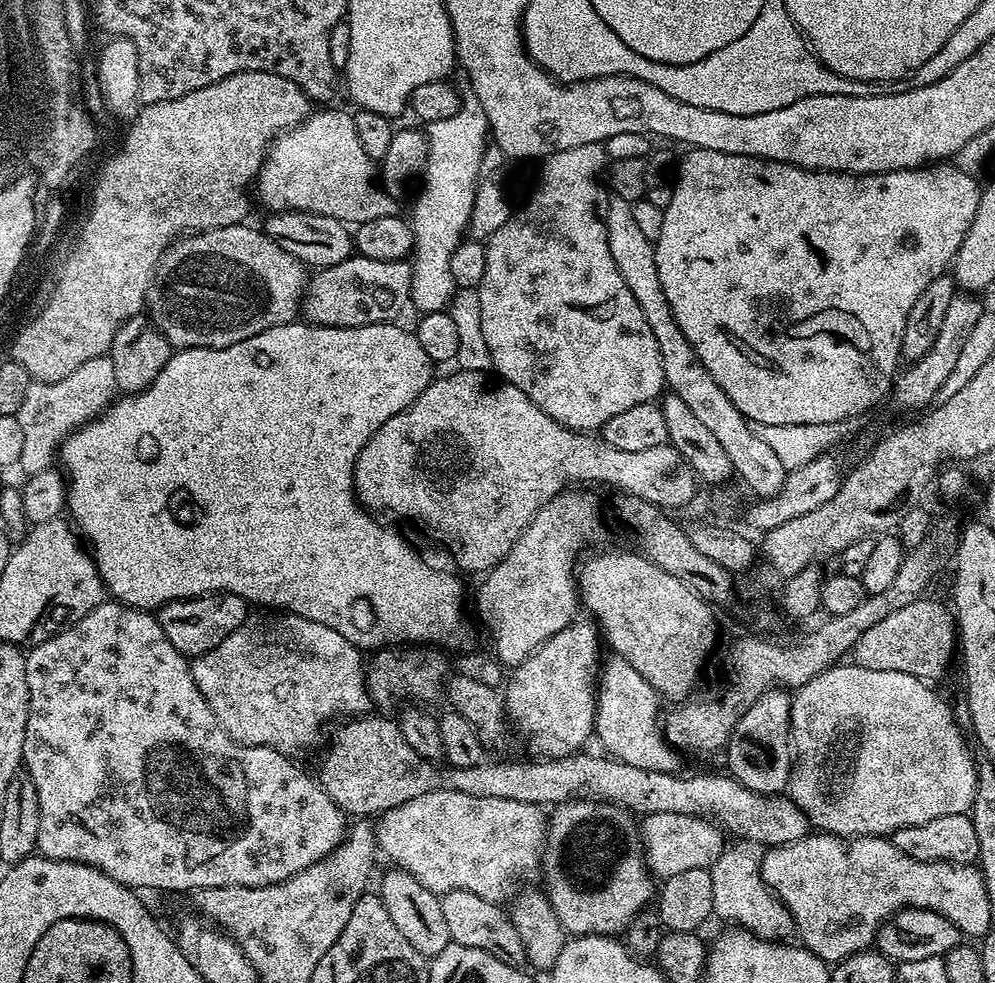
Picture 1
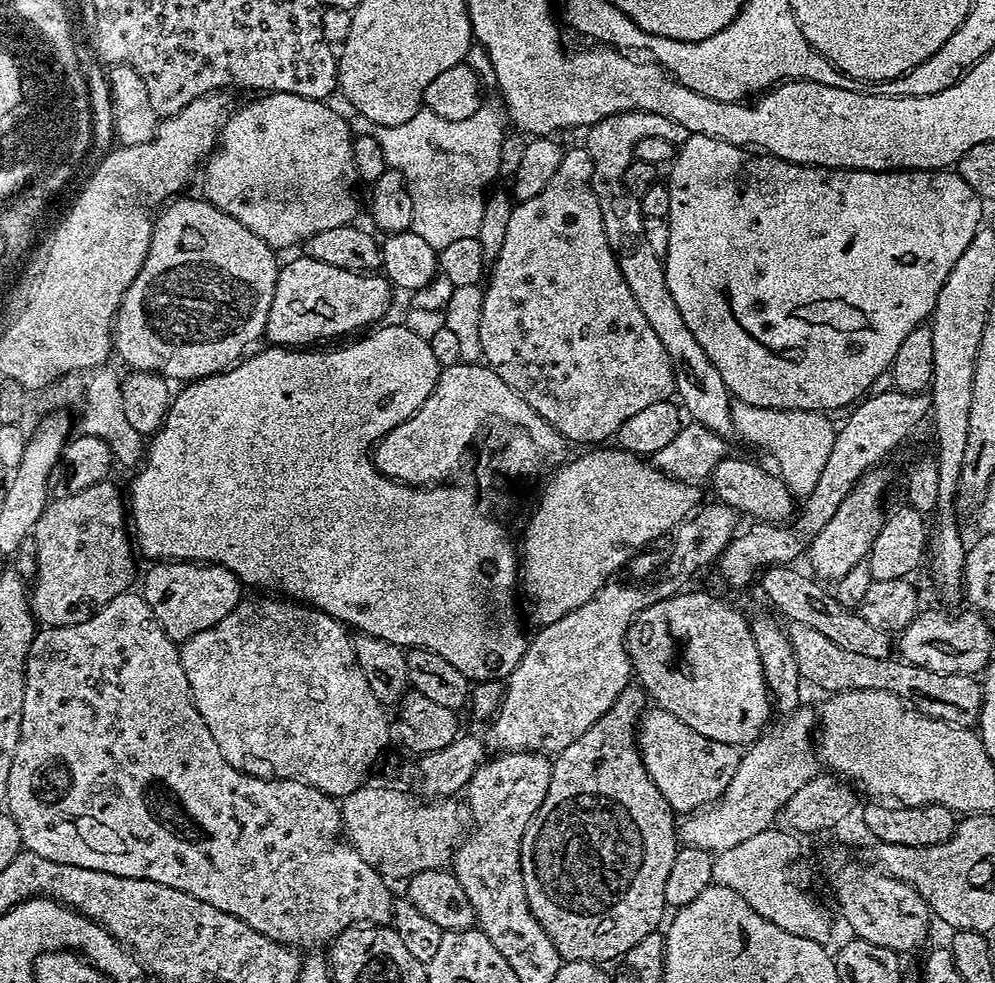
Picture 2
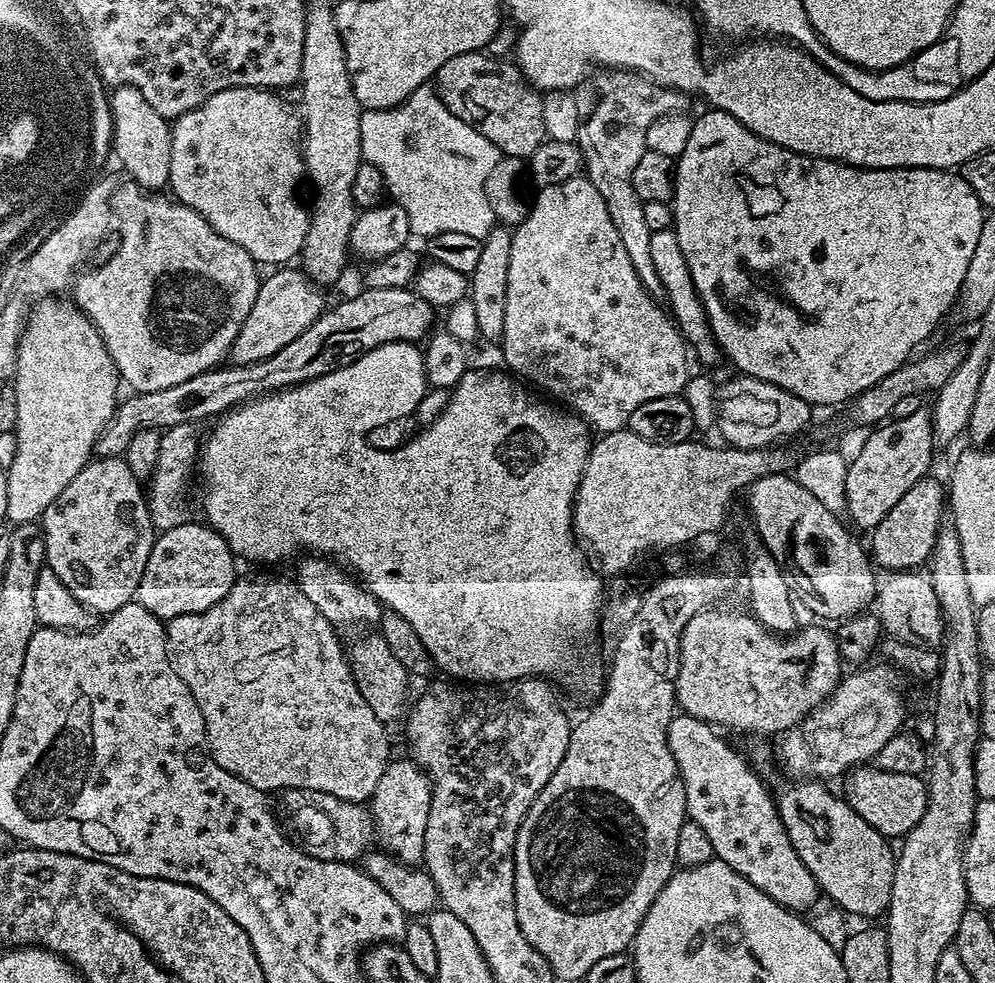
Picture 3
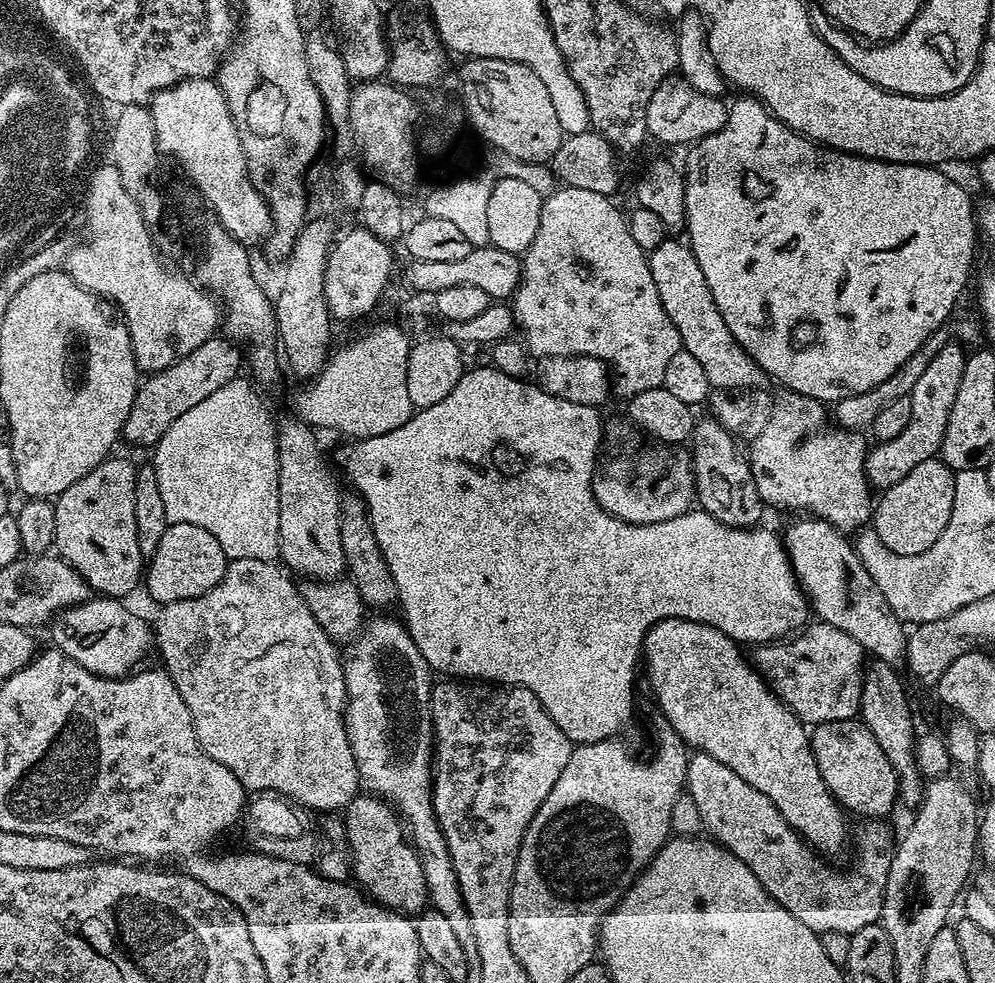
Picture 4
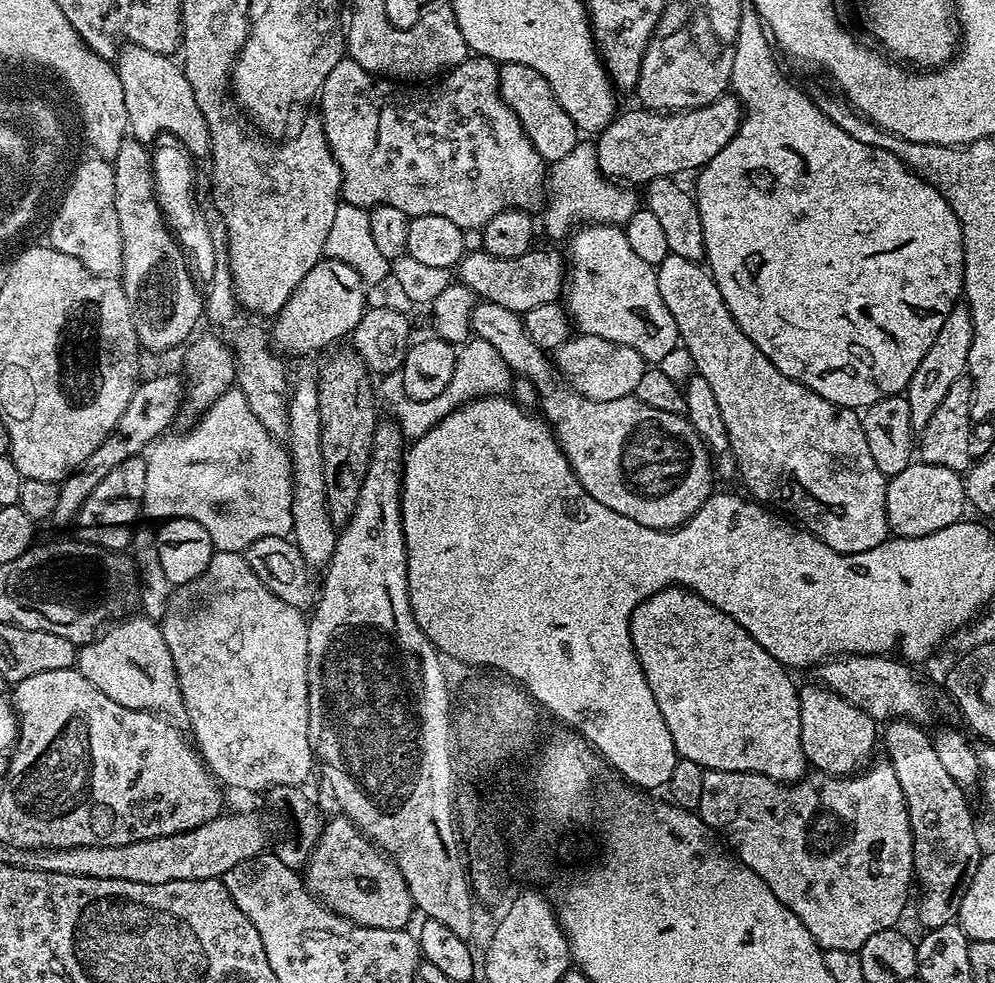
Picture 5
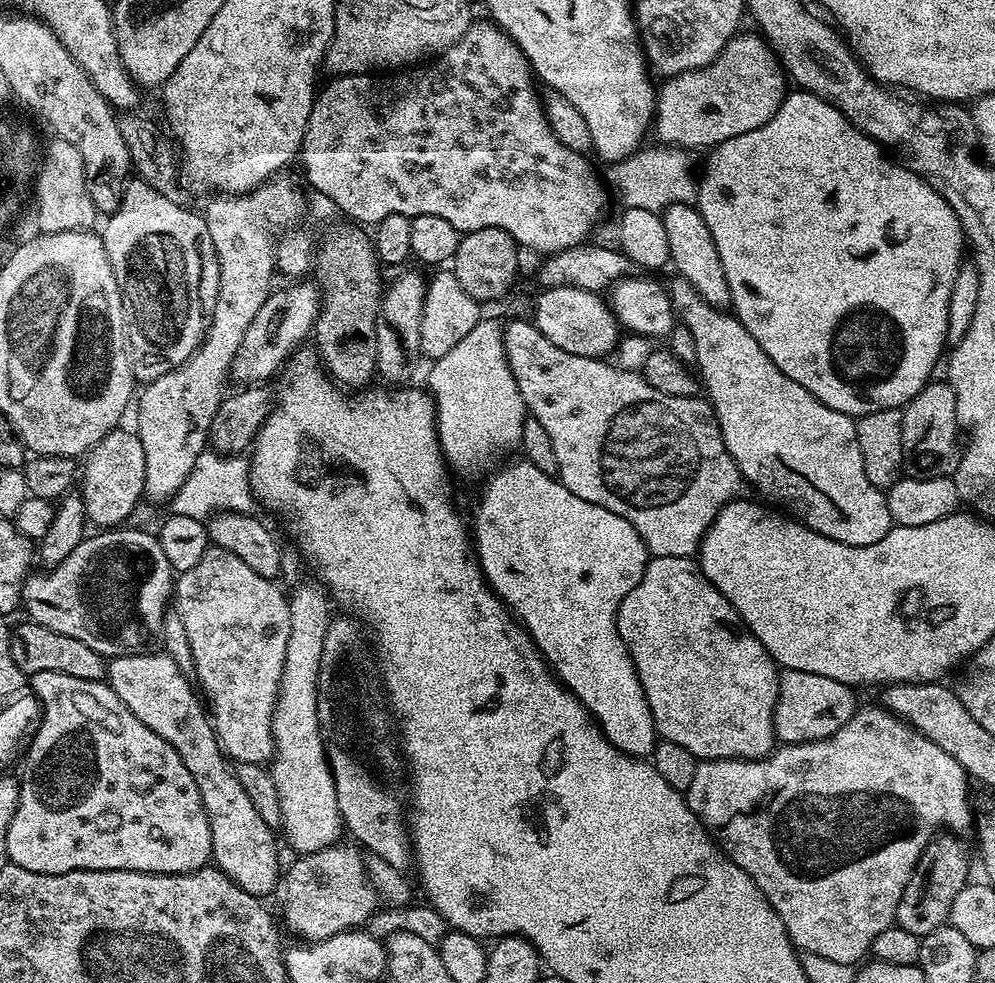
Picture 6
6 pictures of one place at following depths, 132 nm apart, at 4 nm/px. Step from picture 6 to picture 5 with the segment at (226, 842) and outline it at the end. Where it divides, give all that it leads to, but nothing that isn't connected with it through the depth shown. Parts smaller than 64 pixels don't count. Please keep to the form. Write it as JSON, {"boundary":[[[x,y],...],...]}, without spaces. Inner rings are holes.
{"boundary":[[[136,614],[136,616],[131,616],[132,615],[129,615],[127,618],[121,619],[119,622],[105,627],[102,634],[97,636],[95,640],[91,640],[88,644],[83,645],[83,647],[79,649],[76,658],[76,668],[86,678],[86,682],[91,682],[93,686],[98,686],[98,690],[102,690],[102,694],[106,694],[106,698],[118,702],[118,706],[126,706],[130,710],[155,710],[165,717],[176,718],[176,715],[181,715],[181,713],[184,712],[184,699],[180,693],[180,687],[178,686],[178,674],[174,670],[174,658],[170,658],[170,646],[166,646],[163,627],[161,627],[157,621],[150,619],[150,617],[146,615]]]}

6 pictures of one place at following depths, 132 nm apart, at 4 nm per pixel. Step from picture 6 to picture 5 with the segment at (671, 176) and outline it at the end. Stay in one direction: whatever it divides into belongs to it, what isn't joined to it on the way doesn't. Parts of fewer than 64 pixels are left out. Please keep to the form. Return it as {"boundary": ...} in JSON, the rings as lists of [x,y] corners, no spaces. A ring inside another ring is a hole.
{"boundary":[[[578,142],[566,158],[551,161],[546,172],[546,203],[543,205],[544,232],[552,240],[565,241],[573,229],[572,220],[594,224],[623,226],[641,207],[642,200],[636,197],[637,189],[609,180],[600,172],[595,143]]]}

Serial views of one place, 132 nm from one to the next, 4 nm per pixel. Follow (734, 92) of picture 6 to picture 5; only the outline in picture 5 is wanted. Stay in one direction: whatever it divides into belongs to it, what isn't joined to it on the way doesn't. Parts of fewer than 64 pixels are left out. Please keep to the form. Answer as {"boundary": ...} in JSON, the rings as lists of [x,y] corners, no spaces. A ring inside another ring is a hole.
{"boundary":[[[732,94],[719,96],[714,102],[701,108],[691,108],[689,112],[665,114],[651,110],[639,111],[621,111],[594,140],[601,174],[609,180],[623,182],[628,186],[646,186],[651,180],[657,180],[662,176],[676,178],[679,177],[679,172],[695,173],[708,164],[710,158],[714,158],[714,154],[718,154],[718,150],[722,150],[722,146],[730,142],[730,138],[734,138],[742,119],[742,104]]]}

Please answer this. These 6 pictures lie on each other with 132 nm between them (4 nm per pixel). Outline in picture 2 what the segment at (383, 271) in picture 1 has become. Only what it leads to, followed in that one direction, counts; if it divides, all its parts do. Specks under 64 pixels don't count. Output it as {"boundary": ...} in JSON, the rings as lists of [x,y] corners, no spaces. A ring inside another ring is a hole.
{"boundary":[[[303,254],[297,256],[297,260],[290,261],[288,265],[285,263],[278,274],[274,302],[270,302],[270,314],[266,318],[263,334],[263,339],[269,345],[296,350],[301,346],[315,345],[312,344],[315,340],[328,340],[331,336],[344,336],[347,332],[359,333],[385,319],[383,316],[387,314],[394,295],[394,289],[387,276],[376,272],[342,270],[342,266],[330,266]]]}

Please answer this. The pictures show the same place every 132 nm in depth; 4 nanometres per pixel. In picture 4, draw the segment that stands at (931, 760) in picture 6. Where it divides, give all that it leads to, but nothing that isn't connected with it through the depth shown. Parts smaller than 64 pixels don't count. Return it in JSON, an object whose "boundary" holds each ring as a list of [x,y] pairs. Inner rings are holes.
{"boundary":[[[696,752],[689,755],[686,792],[694,798],[698,814],[702,814],[707,835],[742,858],[742,862],[754,870],[754,878],[758,878],[765,890],[782,907],[790,910],[802,926],[810,926],[810,930],[818,934],[841,932],[851,936],[862,930],[862,926],[879,921],[894,851],[894,836],[892,840],[884,822],[865,823],[868,825],[856,840],[856,872],[860,876],[847,876],[831,868],[824,861],[827,859],[818,858],[762,790],[754,790],[750,782],[742,782],[730,766],[722,766],[722,762],[710,758],[710,754]]]}

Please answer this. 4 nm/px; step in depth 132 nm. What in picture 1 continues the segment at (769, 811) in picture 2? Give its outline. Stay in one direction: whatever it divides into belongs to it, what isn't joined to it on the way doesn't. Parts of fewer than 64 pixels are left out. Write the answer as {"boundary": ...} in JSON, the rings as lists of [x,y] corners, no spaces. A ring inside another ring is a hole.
{"boundary":[[[647,814],[639,825],[640,838],[644,842],[644,859],[648,861],[648,871],[661,881],[669,880],[674,874],[683,874],[685,870],[711,869],[712,863],[724,852],[725,833],[717,828],[711,820],[702,816],[686,814]]]}

